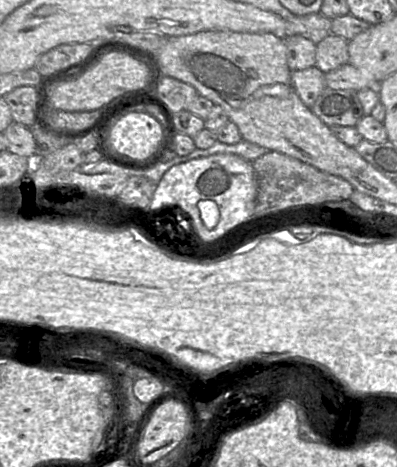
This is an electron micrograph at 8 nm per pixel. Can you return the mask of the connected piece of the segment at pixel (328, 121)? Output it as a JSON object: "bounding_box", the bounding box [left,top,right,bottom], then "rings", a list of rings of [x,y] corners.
{"bounding_box":[310,88,364,127],"rings":[[[326,88],[310,109],[328,127],[356,127],[364,115],[357,92]]]}

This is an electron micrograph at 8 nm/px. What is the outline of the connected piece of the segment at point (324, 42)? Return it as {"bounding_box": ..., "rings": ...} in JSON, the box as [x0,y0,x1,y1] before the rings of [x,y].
{"bounding_box":[316,34,349,73],"rings":[[[329,34],[316,44],[316,67],[324,73],[349,62],[348,40]]]}

